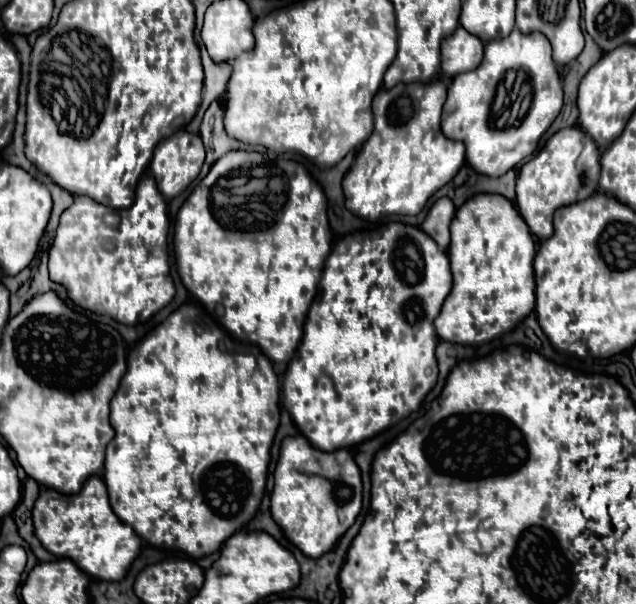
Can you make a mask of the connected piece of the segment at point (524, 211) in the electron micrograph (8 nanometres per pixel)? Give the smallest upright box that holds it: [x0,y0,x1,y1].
[516,127,600,239]

